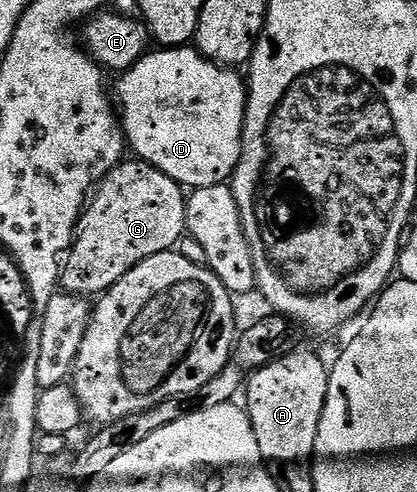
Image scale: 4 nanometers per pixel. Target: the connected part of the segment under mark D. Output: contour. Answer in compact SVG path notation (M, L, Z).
M167 46L162 50L148 51L147 55L141 57L128 72L124 72L118 77L119 104L123 107L121 127L130 151L132 148L135 151L132 153L138 159L144 160L165 174L169 174L169 178L173 178L178 184L182 184L184 189L194 190L214 184L227 184L235 175L235 168L239 165L239 159L243 153L243 119L247 113L247 86L244 77L242 75L239 77L235 72L238 71L227 66L220 66L214 60L208 60L206 56L191 46Z

